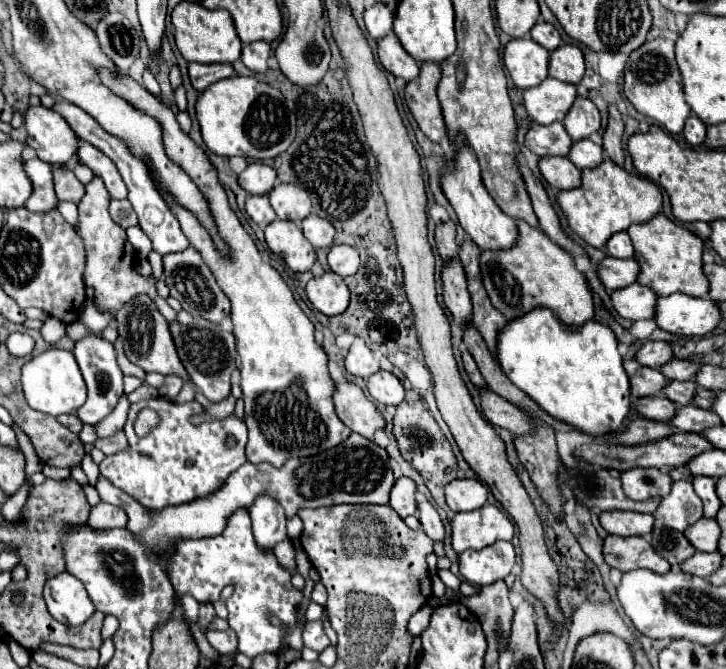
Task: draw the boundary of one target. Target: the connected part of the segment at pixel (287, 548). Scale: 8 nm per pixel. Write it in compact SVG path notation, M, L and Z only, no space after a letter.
M288 538L284 539L282 542L277 544L274 547L273 552L276 558L278 558L278 561L280 562L280 564L284 566L284 568L286 568L287 570L290 570L290 573L292 575L297 573L295 549L293 544Z

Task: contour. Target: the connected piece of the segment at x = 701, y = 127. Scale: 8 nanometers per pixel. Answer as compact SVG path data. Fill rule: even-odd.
M692 114L692 116L686 120L684 136L686 136L686 140L688 140L690 144L694 144L694 146L704 144L704 140L706 140L706 124L704 124L696 114Z

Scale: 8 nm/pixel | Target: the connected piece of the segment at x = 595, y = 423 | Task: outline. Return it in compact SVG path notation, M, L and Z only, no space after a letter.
M540 308L536 312L528 312L528 316L522 316L520 320L508 322L508 326L500 332L498 362L502 358L502 372L548 416L584 434L604 436L618 432L630 414L630 378L624 370L616 344L618 340L614 332L596 320L590 320L578 328L568 328L560 324L558 316L550 308Z

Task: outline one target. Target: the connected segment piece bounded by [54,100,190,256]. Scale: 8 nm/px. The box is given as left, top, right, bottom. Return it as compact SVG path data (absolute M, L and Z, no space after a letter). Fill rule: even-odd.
M58 102L54 104L54 110L58 114L64 116L64 120L72 126L72 130L78 134L80 140L88 140L90 144L94 144L98 150L102 150L120 170L126 186L128 186L128 200L134 208L134 212L138 214L138 226L144 230L144 234L152 240L152 250L156 250L158 254L170 254L170 252L180 252L186 246L190 246L190 242L184 238L180 224L176 222L176 218L172 216L172 212L168 210L166 202L160 198L160 192L156 190L156 186L152 184L152 180L148 180L148 170L144 164L140 164L140 160L136 156L132 156L132 152L124 146L122 140L118 140L116 136L112 136L110 132L106 132L104 128L100 128L100 124L82 108L76 108L70 102Z

